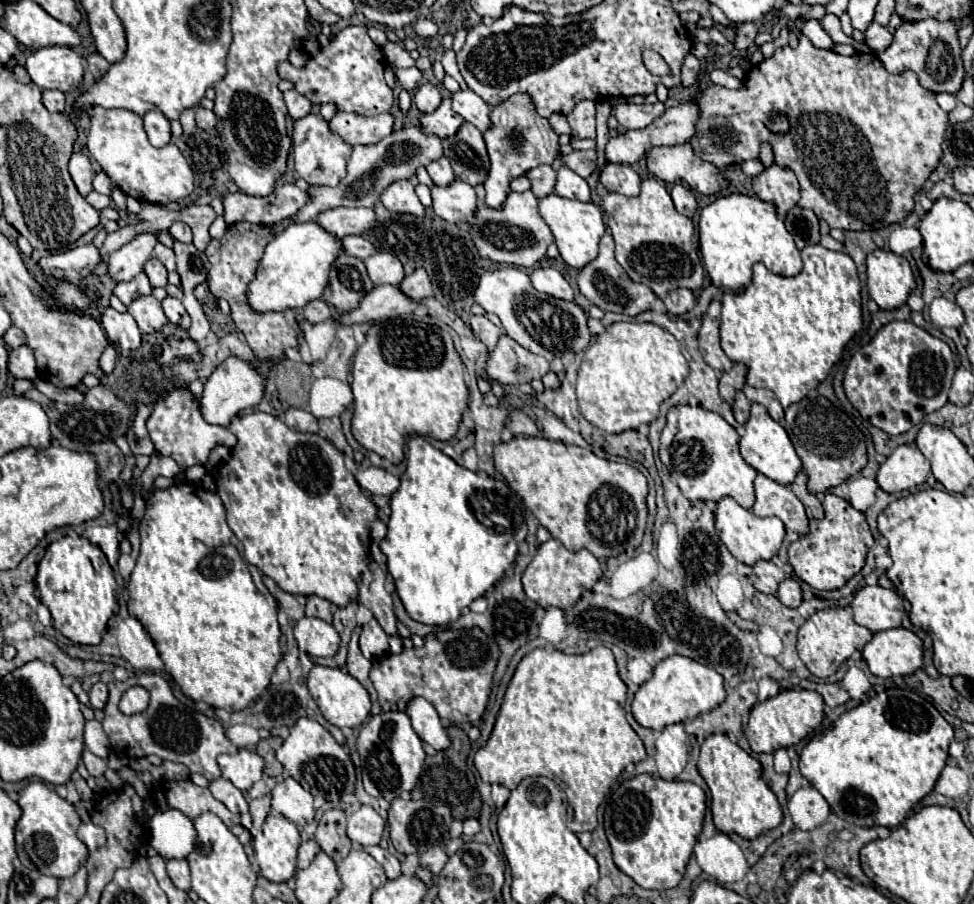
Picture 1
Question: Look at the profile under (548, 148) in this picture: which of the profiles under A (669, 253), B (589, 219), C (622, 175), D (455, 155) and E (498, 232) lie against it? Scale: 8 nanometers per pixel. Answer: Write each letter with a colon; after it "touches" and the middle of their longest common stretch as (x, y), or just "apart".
A: apart
B: apart
C: apart
D: touches (488, 156)
E: touches (501, 205)

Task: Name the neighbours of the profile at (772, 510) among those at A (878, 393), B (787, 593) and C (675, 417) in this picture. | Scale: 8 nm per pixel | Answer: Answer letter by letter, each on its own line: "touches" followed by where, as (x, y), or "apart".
A: apart
B: apart
C: touches (754, 491)

